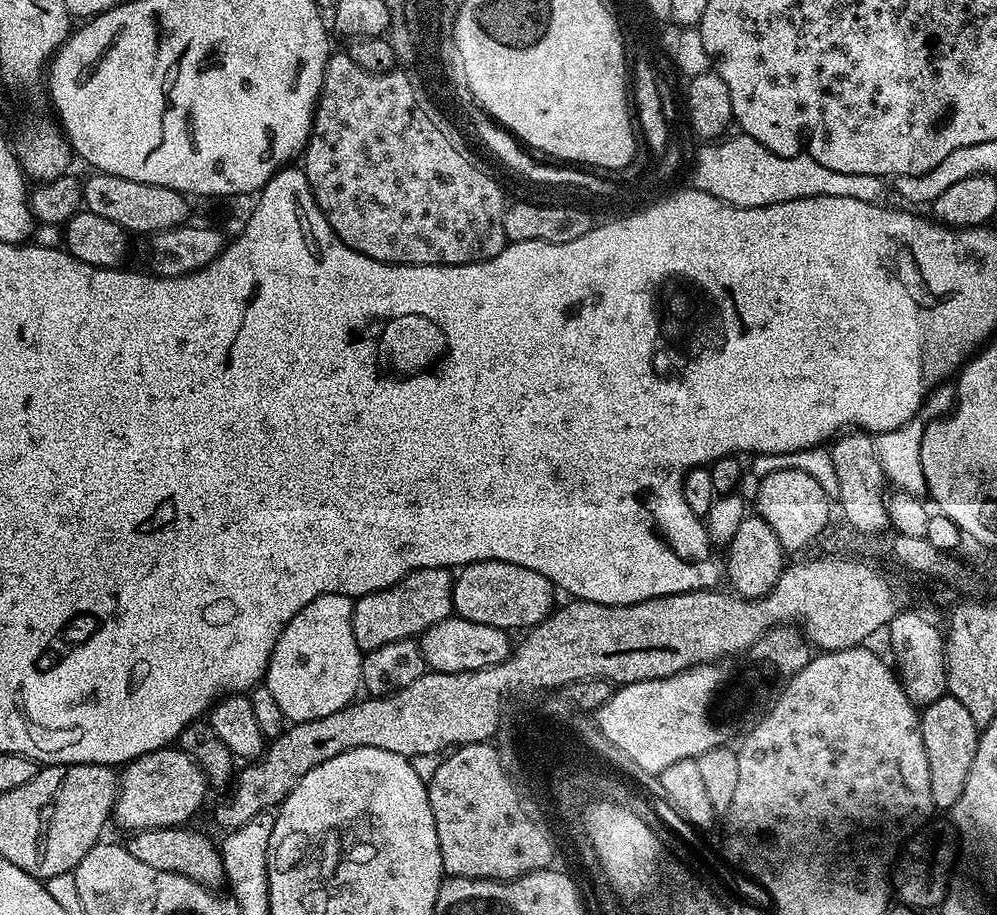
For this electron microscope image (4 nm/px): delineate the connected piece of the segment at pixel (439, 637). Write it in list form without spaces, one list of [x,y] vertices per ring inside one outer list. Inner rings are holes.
[[[453,614],[448,619],[426,629],[419,637],[418,643],[420,653],[424,655],[425,665],[431,671],[473,672],[474,670],[482,670],[495,664],[501,664],[503,660],[507,660],[512,655],[514,651],[514,640],[511,640],[508,636],[511,635],[505,629],[486,626],[482,622],[474,622],[473,620],[461,620],[459,616]]]

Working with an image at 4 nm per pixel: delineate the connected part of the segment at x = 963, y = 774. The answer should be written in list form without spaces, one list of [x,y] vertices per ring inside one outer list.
[[[945,695],[938,702],[923,705],[920,712],[922,746],[926,746],[926,762],[930,762],[930,798],[937,809],[951,810],[966,787],[974,750],[978,750],[981,729],[970,718],[966,706],[958,698]]]

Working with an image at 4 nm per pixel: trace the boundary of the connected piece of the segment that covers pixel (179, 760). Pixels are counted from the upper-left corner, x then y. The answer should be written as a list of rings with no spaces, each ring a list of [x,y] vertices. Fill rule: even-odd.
[[[169,746],[126,764],[118,788],[120,793],[113,808],[113,821],[126,832],[133,832],[187,825],[188,819],[199,810],[204,795],[210,792],[210,781],[188,753]]]

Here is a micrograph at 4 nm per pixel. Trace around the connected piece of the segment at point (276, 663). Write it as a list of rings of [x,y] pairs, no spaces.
[[[335,592],[314,598],[282,630],[278,642],[268,660],[266,687],[282,710],[285,721],[301,724],[307,720],[326,718],[326,714],[334,714],[334,710],[342,710],[357,699],[362,688],[360,679],[360,661],[362,653],[358,642],[354,642],[354,626],[352,625],[353,597],[343,596]]]

